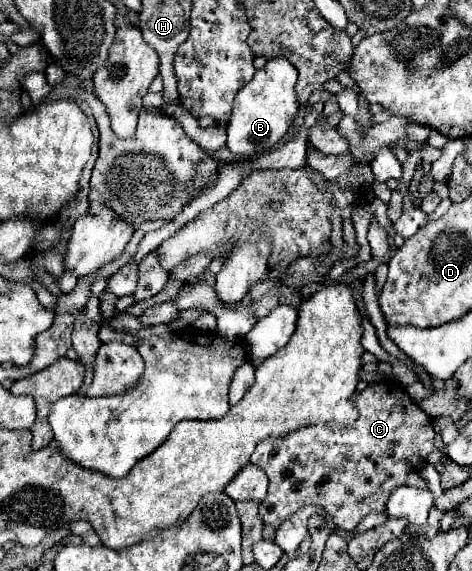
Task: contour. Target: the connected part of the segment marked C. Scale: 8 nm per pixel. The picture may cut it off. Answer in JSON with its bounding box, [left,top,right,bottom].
[250,383,434,531]

